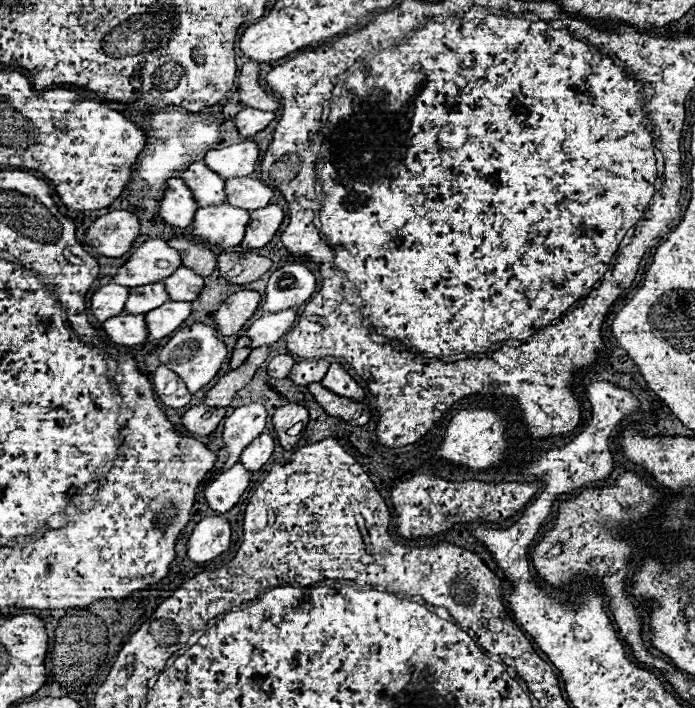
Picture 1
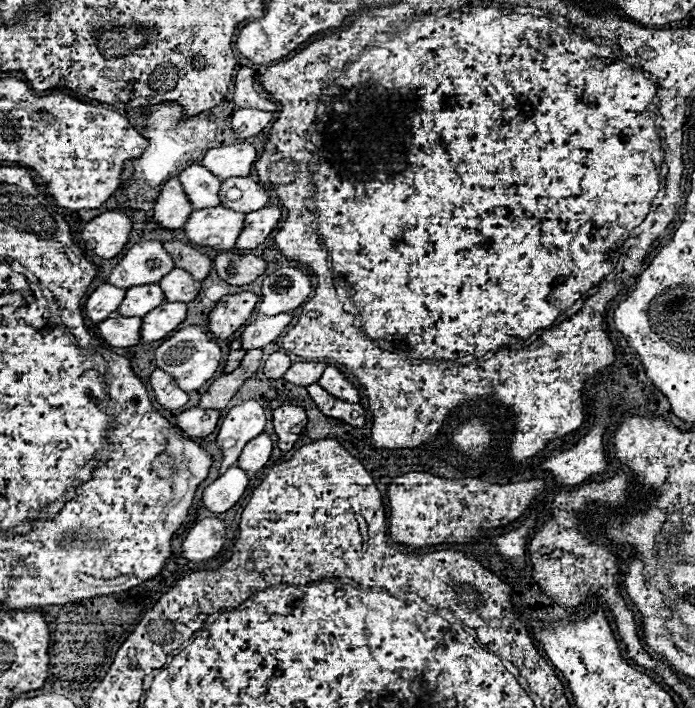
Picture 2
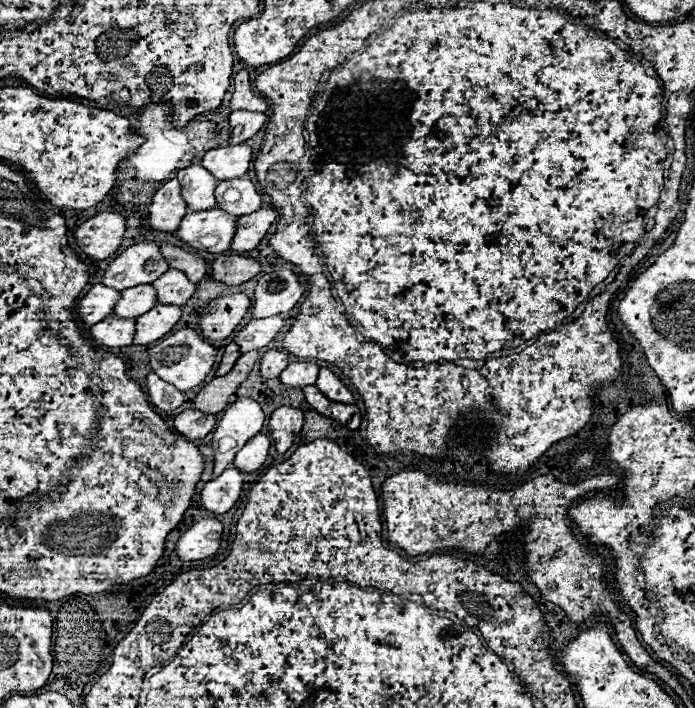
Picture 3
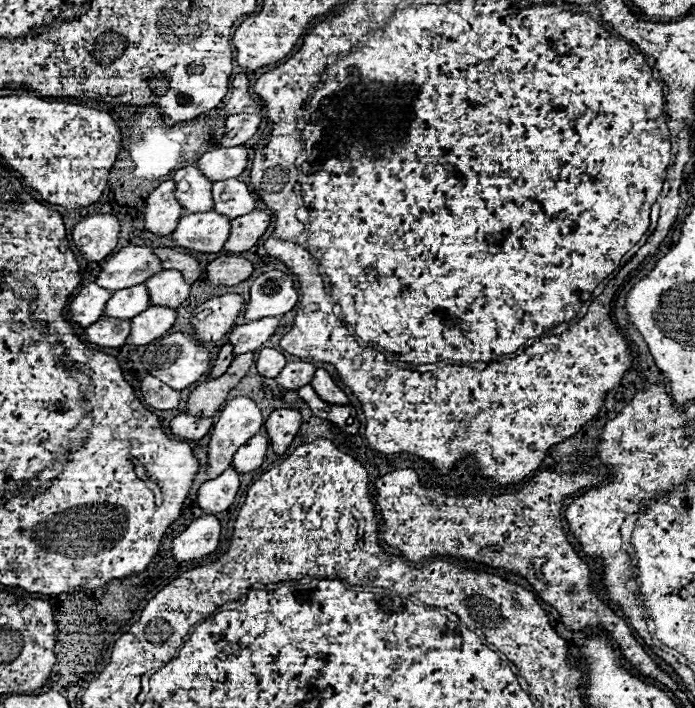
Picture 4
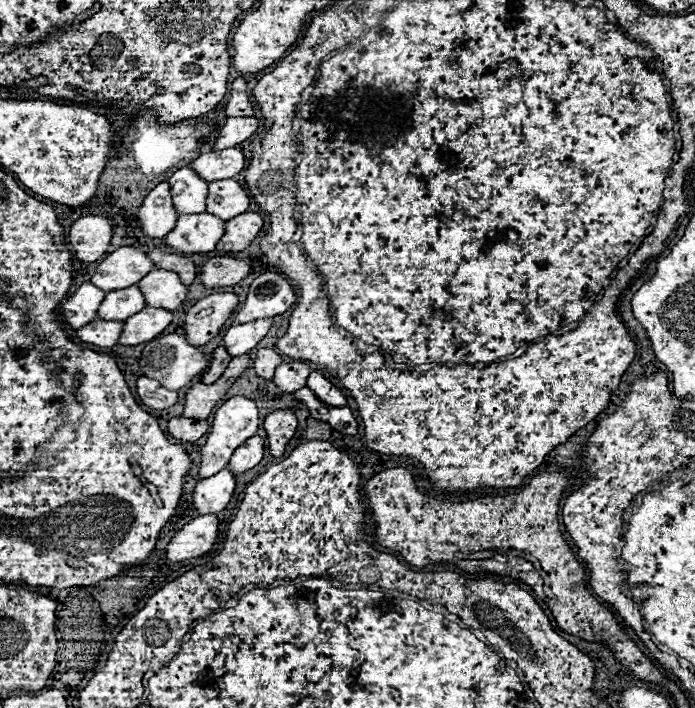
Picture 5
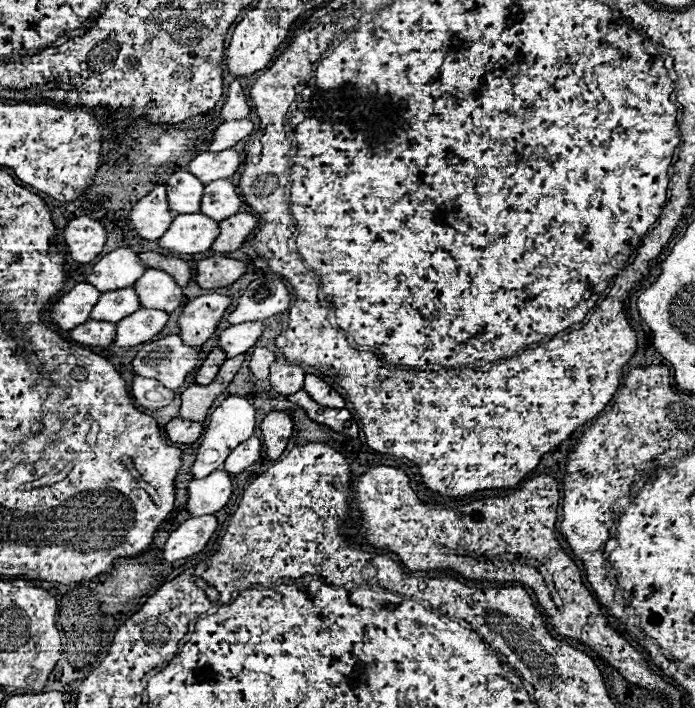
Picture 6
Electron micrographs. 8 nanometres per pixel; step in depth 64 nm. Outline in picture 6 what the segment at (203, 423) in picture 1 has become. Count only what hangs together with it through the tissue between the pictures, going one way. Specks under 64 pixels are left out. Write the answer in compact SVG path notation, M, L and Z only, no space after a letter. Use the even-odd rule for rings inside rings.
M174 418L166 424L166 434L172 442L178 444L192 444L200 438L200 434L204 432L204 424L202 422L190 422L190 420L182 420L182 418Z

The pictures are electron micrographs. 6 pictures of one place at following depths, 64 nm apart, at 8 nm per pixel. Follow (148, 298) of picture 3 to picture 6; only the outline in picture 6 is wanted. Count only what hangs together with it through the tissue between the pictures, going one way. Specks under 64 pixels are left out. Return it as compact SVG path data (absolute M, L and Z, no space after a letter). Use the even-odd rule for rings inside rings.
M134 288L112 290L112 292L104 292L100 296L98 304L92 308L92 318L116 322L116 320L122 320L124 316L130 316L140 306L142 304L140 304L140 298Z

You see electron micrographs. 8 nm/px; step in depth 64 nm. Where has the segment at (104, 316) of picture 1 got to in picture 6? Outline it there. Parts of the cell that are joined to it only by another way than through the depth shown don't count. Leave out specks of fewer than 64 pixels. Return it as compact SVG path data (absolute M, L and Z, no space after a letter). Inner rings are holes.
M80 282L68 294L60 296L50 306L50 318L62 330L72 330L72 328L88 322L92 304L96 304L98 298L100 298L100 292L96 292L96 288L92 284Z

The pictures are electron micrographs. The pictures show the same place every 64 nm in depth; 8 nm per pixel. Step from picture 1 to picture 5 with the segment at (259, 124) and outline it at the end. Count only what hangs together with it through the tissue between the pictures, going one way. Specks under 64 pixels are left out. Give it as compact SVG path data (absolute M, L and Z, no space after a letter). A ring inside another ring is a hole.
M246 116L246 118L228 118L224 128L220 130L220 136L216 140L214 148L232 148L248 140L258 128L258 118Z

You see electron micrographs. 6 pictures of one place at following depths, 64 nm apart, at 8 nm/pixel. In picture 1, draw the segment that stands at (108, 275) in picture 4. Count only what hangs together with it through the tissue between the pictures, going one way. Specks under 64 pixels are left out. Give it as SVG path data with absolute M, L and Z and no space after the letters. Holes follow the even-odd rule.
M154 238L144 242L130 254L126 264L116 272L114 282L128 288L152 284L156 280L168 278L180 266L180 254L168 246L168 240Z

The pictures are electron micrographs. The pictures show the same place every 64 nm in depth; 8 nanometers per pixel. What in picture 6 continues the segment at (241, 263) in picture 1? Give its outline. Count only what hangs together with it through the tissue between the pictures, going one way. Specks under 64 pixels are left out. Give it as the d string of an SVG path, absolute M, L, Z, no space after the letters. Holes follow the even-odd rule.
M204 258L198 262L196 282L202 288L224 288L246 274L246 264L234 258Z

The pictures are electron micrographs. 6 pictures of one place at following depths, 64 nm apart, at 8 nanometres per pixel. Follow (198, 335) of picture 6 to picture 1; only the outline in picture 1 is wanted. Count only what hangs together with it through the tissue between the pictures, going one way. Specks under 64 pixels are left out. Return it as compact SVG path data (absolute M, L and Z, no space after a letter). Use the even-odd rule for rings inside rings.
M242 290L224 300L218 308L214 320L222 336L232 336L244 328L244 324L254 316L262 296L254 290Z

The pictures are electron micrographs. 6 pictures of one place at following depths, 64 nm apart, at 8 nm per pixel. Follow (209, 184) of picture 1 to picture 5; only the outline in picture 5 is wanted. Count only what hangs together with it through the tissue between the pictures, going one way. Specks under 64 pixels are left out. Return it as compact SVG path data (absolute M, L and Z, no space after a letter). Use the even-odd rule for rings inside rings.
M180 168L170 176L170 194L178 212L204 212L208 198L208 182L192 168Z

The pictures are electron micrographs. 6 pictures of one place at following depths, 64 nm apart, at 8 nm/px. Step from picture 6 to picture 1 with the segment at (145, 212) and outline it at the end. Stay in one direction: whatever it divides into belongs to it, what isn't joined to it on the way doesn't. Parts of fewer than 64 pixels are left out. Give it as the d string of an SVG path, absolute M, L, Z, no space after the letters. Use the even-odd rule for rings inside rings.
M170 178L166 196L160 202L160 216L166 224L176 228L186 228L192 224L192 216L196 214L198 202L194 200L190 188L182 178Z

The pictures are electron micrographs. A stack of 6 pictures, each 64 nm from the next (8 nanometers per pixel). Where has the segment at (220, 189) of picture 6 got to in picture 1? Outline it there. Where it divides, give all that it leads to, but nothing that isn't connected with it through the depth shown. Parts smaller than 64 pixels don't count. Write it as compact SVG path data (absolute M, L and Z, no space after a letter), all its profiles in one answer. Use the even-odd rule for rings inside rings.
M242 176L226 180L226 194L228 194L226 200L228 204L252 212L266 208L270 204L270 200L274 198L274 188L258 178Z

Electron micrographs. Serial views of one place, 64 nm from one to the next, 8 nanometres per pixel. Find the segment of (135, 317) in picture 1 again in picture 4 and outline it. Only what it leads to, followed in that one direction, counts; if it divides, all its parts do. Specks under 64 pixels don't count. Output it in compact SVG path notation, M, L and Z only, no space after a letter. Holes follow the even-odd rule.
M104 316L96 324L88 326L84 330L84 336L88 342L94 342L104 348L114 348L114 346L124 346L128 340L130 324L128 320L118 320L118 318L108 318Z

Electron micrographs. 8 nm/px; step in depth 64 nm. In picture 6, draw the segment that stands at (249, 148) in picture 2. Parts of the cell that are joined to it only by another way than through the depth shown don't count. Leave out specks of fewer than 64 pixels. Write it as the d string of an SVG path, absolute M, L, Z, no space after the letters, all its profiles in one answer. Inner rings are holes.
M228 148L222 152L202 152L190 162L188 170L192 170L200 182L208 184L208 180L230 178L240 164L242 164L240 154L234 148Z

